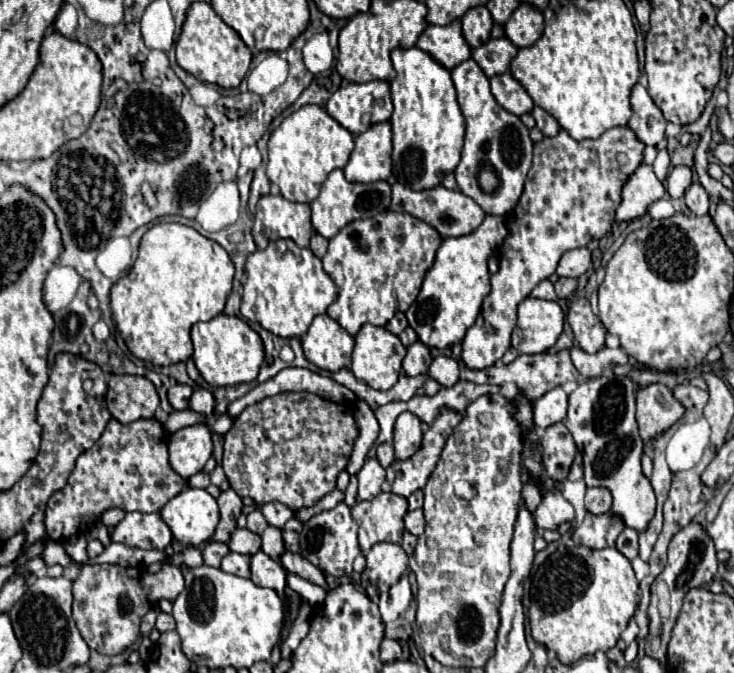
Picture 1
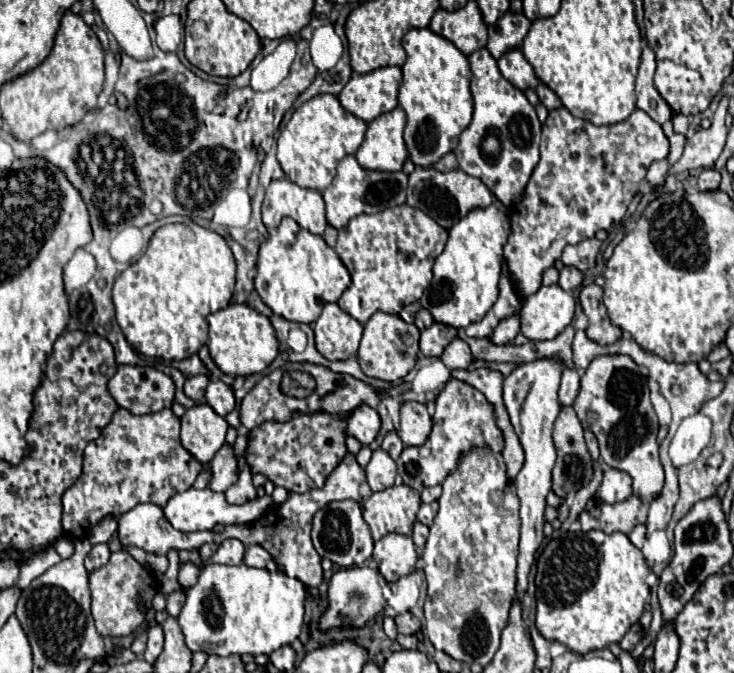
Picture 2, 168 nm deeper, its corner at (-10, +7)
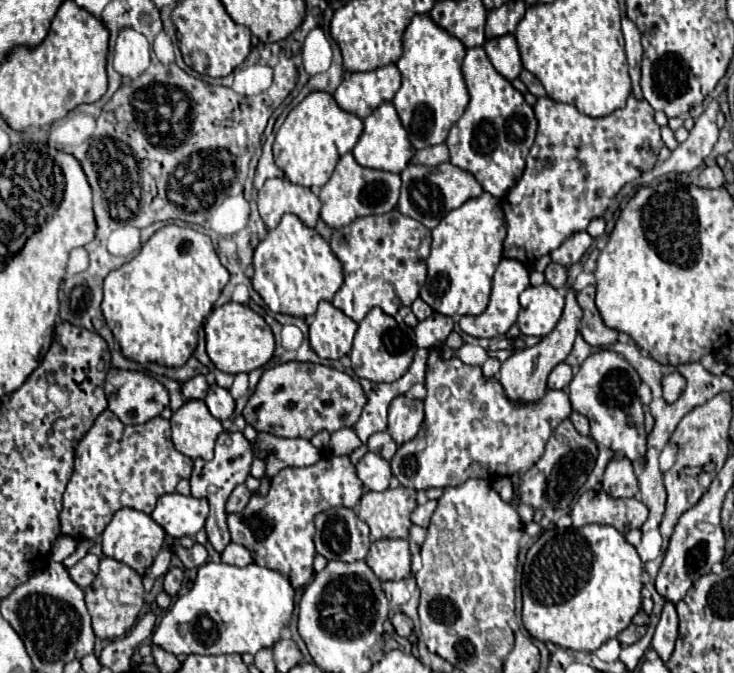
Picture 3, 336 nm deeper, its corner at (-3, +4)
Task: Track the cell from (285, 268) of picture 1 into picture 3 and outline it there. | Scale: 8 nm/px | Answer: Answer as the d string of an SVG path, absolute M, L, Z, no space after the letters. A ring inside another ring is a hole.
M284 215L278 227L268 231L268 237L254 249L252 287L274 313L308 319L322 299L332 301L342 283L342 263L330 251L330 245L314 229L304 227L296 215Z

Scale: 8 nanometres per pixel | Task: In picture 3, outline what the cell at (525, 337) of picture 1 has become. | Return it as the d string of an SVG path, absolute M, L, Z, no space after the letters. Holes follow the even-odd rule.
M548 283L528 287L520 295L520 313L516 325L524 335L544 337L560 321L564 309L564 295Z

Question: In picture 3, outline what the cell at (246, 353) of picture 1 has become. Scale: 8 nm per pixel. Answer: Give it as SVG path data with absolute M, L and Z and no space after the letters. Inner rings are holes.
M226 303L210 313L204 325L206 331L206 353L212 363L224 373L250 373L264 367L274 355L274 335L266 321L254 313L248 305Z

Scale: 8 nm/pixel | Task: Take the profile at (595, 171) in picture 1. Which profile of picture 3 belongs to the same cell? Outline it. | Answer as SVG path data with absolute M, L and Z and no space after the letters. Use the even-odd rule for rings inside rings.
M632 95L628 97L624 109L616 109L614 113L598 119L582 115L576 107L556 103L550 97L538 99L534 105L534 113L538 119L538 133L528 153L524 175L502 201L508 229L502 257L512 257L520 263L528 263L536 257L552 253L574 233L586 231L592 219L604 217L606 209L620 193L620 189L626 183L638 179L642 173L650 171L656 165L660 149L664 147L664 141L660 139L660 127L654 121L652 107L646 101L632 99Z

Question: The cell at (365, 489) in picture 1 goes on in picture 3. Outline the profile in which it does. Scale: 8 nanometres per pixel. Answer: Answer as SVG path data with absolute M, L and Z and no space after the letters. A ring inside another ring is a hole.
M366 453L360 463L356 465L358 469L358 479L364 483L364 487L368 491L386 491L392 479L392 471L390 471L390 463L386 459L382 459L376 453Z

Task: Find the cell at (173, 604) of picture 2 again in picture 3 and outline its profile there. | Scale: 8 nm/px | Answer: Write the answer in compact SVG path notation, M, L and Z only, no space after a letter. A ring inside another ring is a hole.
M170 569L164 577L164 591L174 597L178 591L180 591L180 585L182 585L182 577L184 577L184 571L182 569Z

